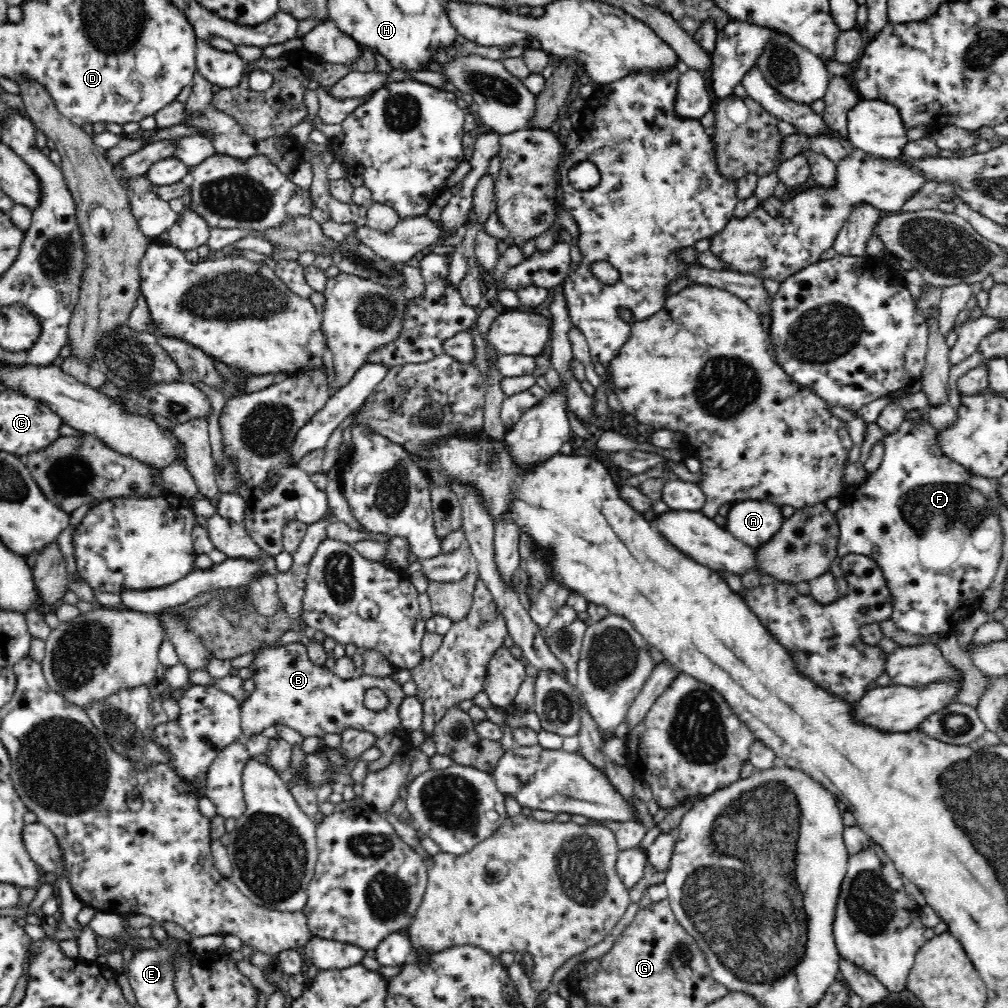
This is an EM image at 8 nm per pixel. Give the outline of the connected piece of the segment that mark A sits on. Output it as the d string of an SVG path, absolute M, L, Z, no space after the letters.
M763 500L732 503L726 518L727 532L750 547L770 540L783 522L780 508Z

